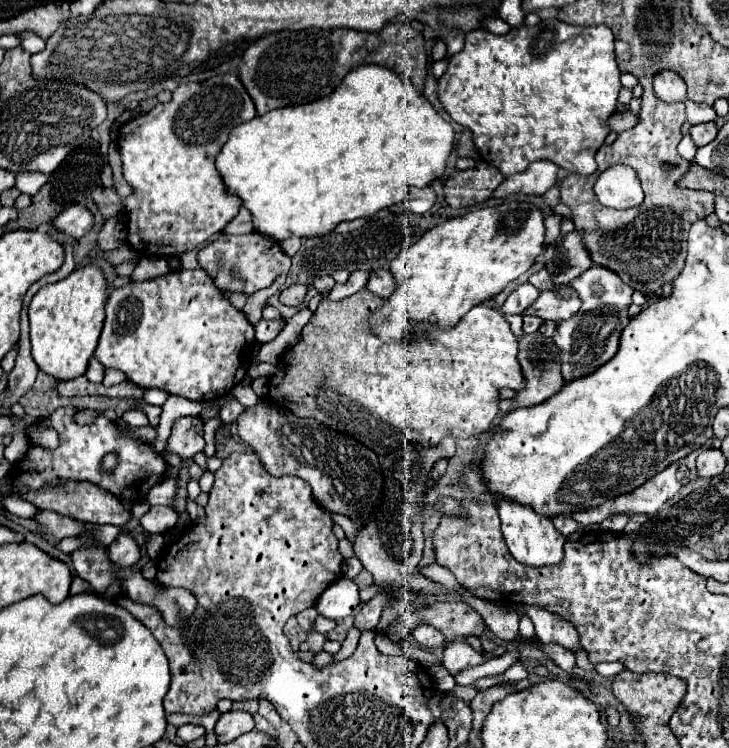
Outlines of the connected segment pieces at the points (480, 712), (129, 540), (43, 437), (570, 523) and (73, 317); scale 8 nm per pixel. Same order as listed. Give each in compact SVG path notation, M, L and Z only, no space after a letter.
M521 680L517 686L507 686L507 684L499 684L499 686L491 686L483 692L477 692L473 702L471 702L471 712L473 712L473 726L475 726L475 732L481 730L481 724L485 720L485 716L491 712L491 706L499 700L503 700L507 694L513 694L513 692L519 692L519 690L525 690L529 688L531 682L529 680Z
M119 534L117 540L109 546L109 560L113 560L115 568L127 568L137 564L141 558L139 546L135 542L135 534Z
M49 428L47 430L39 430L39 432L29 430L27 434L29 434L29 440L31 442L37 442L37 444L49 448L49 450L53 450L53 448L59 446L59 438L57 438L57 432L55 430L49 430Z
M555 516L553 524L563 536L571 536L577 530L577 522L571 516Z
M95 266L73 270L65 280L47 284L33 296L29 304L29 340L31 356L41 372L57 380L73 380L85 374L103 328L107 296L109 284L101 268Z

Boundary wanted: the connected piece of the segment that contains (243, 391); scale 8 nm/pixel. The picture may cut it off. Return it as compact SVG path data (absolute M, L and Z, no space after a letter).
M237 384L237 386L231 390L231 394L233 394L245 408L255 406L255 404L259 402L259 396L253 392L253 388L251 388L251 386L245 386L245 384Z

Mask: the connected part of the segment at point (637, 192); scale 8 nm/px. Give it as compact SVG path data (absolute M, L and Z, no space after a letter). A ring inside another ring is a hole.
M611 166L595 182L597 200L609 208L631 208L643 202L643 190L631 166Z

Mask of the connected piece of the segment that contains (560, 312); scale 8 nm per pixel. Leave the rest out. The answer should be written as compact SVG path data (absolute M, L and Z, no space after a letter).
M555 286L553 290L541 292L535 304L531 304L531 308L527 308L527 312L523 314L561 322L571 318L575 312L579 312L579 308L581 308L579 296L569 286Z

